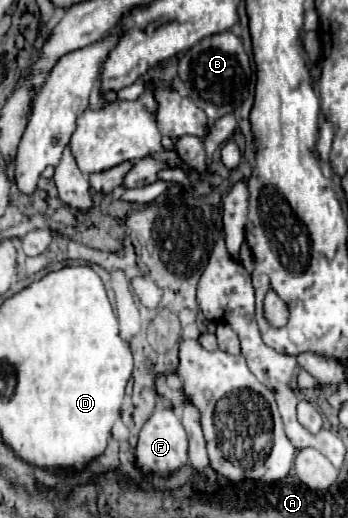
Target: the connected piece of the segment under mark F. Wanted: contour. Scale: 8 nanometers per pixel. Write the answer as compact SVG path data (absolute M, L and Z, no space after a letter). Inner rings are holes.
M156 407L156 411L152 413L152 417L144 423L140 437L138 437L138 445L134 449L134 459L136 459L136 467L144 473L144 475L160 475L160 477L170 477L174 471L178 471L180 467L186 465L188 461L188 437L186 431L180 423L180 419L176 417L176 413L168 407Z

